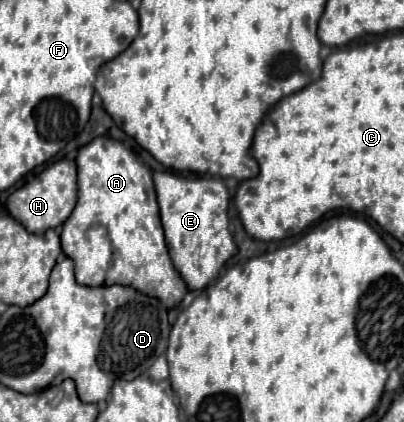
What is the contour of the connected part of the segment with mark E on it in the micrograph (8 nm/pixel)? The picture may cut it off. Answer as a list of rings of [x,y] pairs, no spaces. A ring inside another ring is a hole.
[[[155,171],[153,181],[157,189],[169,257],[189,289],[203,289],[207,287],[207,283],[217,279],[219,269],[225,265],[225,261],[237,253],[227,219],[227,187],[219,177],[193,179],[171,171]]]

